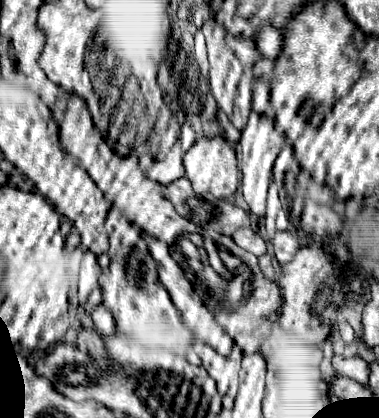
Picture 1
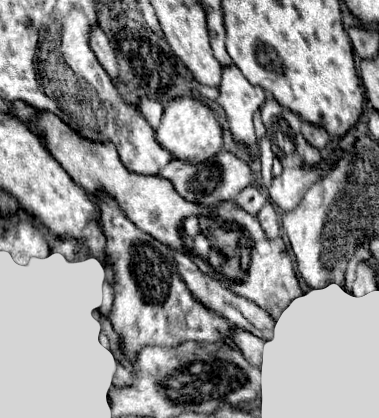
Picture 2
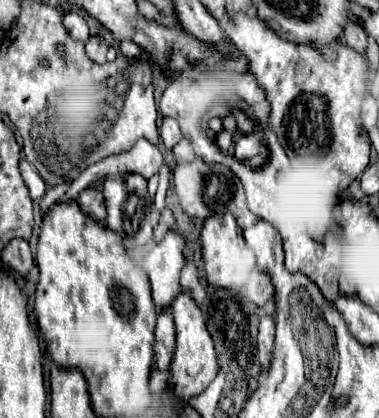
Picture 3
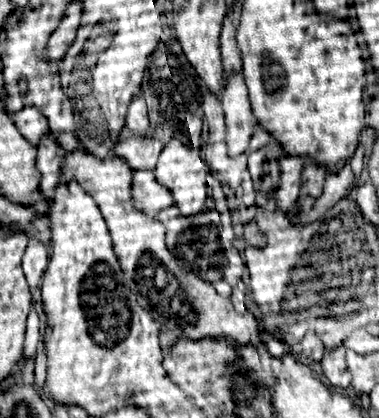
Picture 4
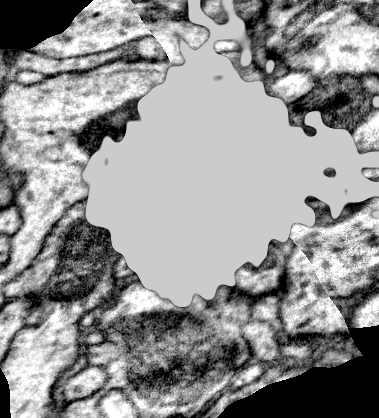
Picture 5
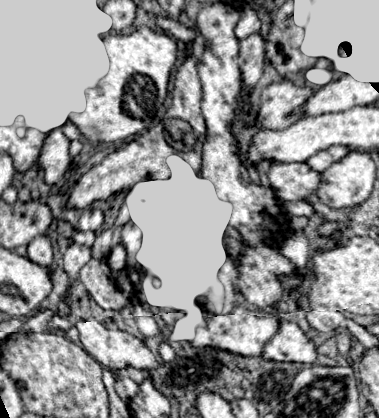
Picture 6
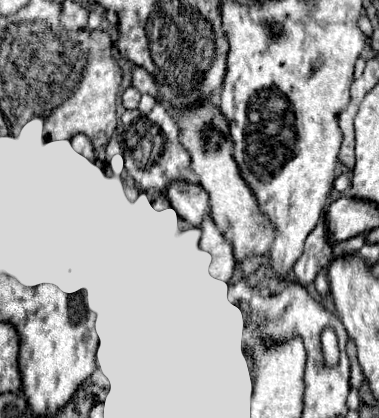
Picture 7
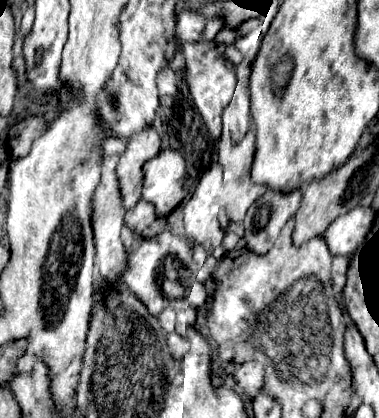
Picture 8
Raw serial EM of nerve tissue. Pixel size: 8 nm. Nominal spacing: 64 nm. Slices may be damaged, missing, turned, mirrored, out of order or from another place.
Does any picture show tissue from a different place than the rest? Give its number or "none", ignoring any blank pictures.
6

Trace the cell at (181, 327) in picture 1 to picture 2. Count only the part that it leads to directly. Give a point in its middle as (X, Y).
(150, 300)

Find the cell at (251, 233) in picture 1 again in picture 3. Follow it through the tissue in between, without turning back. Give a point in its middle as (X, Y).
(183, 152)

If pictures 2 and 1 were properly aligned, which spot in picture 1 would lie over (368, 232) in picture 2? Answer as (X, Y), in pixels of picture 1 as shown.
(364, 299)

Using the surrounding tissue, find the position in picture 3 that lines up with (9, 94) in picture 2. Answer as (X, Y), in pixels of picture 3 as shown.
(372, 359)

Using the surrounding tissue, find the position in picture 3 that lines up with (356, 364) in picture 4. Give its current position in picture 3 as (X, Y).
(51, 34)

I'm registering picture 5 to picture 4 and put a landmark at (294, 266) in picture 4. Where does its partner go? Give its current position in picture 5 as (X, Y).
(169, 309)

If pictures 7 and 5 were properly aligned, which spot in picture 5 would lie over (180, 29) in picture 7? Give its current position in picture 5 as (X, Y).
(66, 263)

